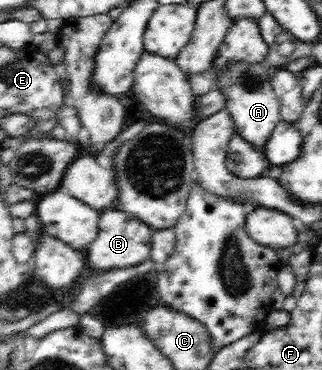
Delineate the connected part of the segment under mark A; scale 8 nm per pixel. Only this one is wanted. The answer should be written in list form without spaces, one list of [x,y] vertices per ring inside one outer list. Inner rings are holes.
[[[264,63],[237,64],[229,68],[229,73],[214,83],[226,94],[226,108],[232,114],[235,123],[235,133],[246,142],[264,153],[264,147],[272,136],[274,129],[279,127],[282,116],[277,95],[271,86],[268,69]]]

